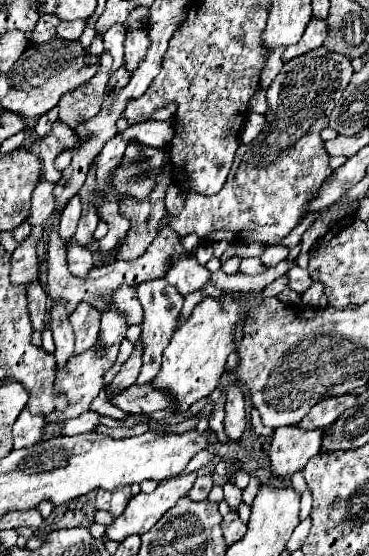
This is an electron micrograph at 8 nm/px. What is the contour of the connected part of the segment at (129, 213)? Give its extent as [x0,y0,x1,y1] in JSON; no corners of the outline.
[116,175,170,261]

